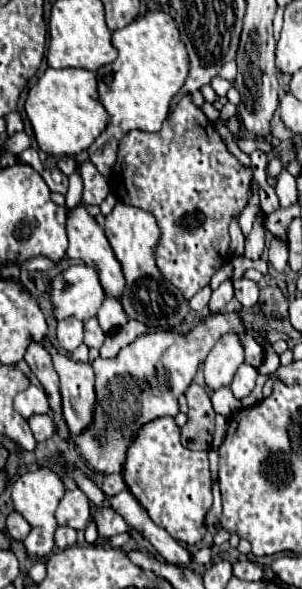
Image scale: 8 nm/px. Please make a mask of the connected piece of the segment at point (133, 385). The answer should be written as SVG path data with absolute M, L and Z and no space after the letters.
M218 313L202 319L190 333L156 331L140 335L136 341L126 345L114 359L94 359L92 367L96 373L96 407L92 425L74 439L80 455L88 461L94 471L104 475L120 473L126 457L126 449L138 429L150 419L164 415L176 417L178 397L188 389L200 363L206 359L214 343L224 333L236 333L244 347L244 361L252 367L260 367L264 359L262 345L250 335L246 321L238 313Z

